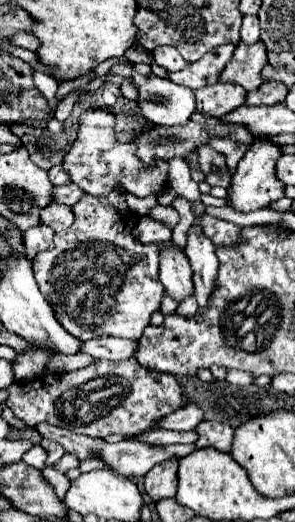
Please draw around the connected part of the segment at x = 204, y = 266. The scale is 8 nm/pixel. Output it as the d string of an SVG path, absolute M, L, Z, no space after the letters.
M192 202L190 208L194 214L194 224L188 230L186 256L188 256L190 268L192 268L194 296L198 300L200 310L206 310L210 290L214 288L214 274L218 274L218 260L214 254L214 244L202 234L202 228L196 224L196 218L200 218L204 214L204 204Z

